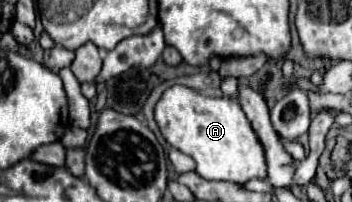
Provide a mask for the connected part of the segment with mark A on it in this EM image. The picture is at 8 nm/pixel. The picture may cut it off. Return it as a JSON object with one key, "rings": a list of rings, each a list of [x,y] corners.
{"rings":[[[170,86],[162,94],[160,102],[156,104],[156,122],[160,126],[162,136],[166,138],[166,142],[170,146],[182,150],[184,154],[188,154],[196,160],[196,172],[202,178],[228,180],[228,182],[238,182],[238,184],[242,184],[250,178],[260,178],[260,180],[268,178],[268,166],[264,162],[264,148],[262,148],[256,132],[252,130],[252,124],[246,118],[244,110],[232,98],[226,98],[226,96],[210,98],[210,96],[196,94],[192,88],[186,88],[186,86]]]}

